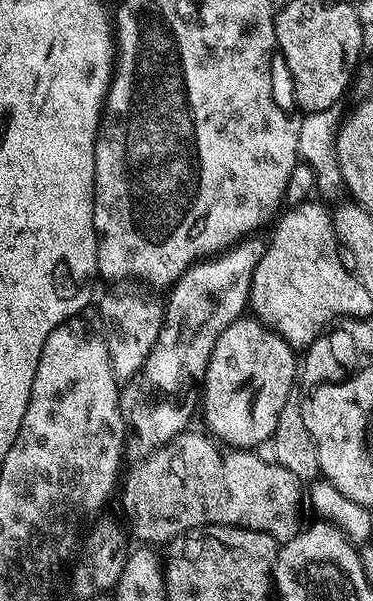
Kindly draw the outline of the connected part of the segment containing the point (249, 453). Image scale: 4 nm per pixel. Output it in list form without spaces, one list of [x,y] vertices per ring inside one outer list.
[[[187,429],[181,435],[176,436],[170,443],[165,443],[159,451],[154,451],[146,460],[137,464],[138,469],[130,477],[130,507],[134,510],[134,531],[139,535],[139,540],[145,541],[150,545],[169,544],[170,540],[177,535],[182,535],[186,531],[190,531],[194,527],[204,527],[211,523],[220,523],[224,527],[243,527],[249,531],[259,531],[260,533],[268,533],[274,539],[285,541],[296,537],[300,530],[298,524],[298,514],[302,511],[302,503],[304,507],[304,487],[296,476],[288,473],[288,469],[284,469],[279,463],[271,461],[269,458],[261,459],[258,453],[250,449],[230,449],[222,456],[223,448],[217,442],[211,441],[201,430]]]

